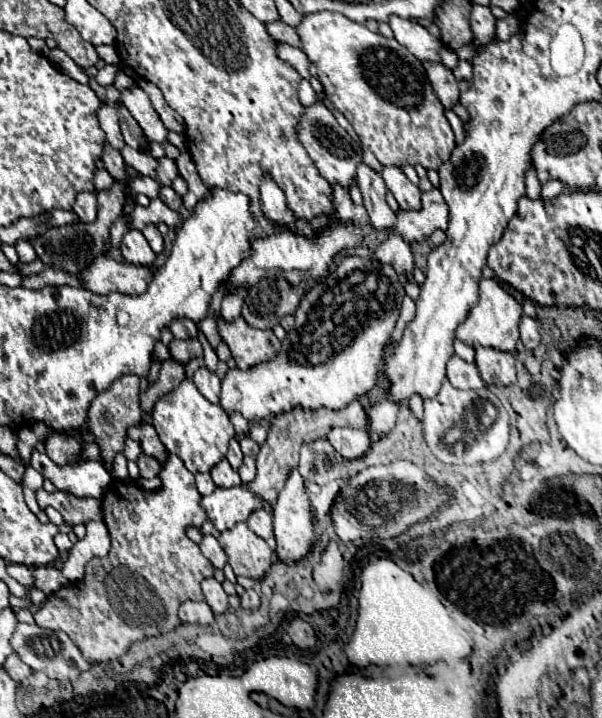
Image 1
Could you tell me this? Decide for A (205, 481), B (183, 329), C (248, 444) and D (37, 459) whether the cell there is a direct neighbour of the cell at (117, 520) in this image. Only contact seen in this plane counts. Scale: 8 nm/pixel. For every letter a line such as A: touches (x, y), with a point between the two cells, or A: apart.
A: touches (195, 485)
B: apart
C: apart
D: touches (107, 488)

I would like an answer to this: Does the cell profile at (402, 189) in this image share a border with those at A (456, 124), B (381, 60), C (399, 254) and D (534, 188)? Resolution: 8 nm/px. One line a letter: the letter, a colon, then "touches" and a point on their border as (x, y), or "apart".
A: apart
B: touches (392, 165)
C: apart
D: apart

